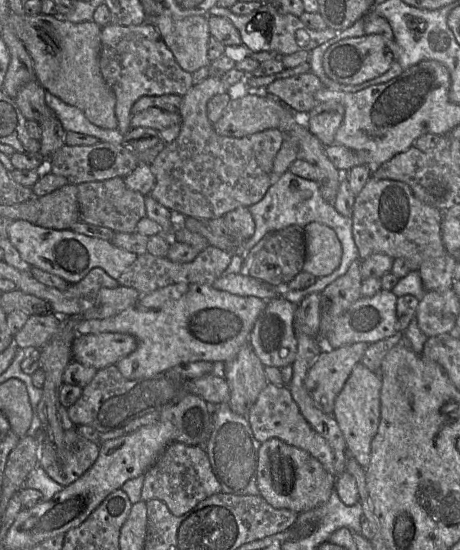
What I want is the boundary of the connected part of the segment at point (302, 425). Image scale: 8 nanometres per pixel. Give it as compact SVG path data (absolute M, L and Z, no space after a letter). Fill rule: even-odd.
M268 383L259 393L255 403L250 408L247 419L254 438L263 443L271 438L303 449L316 458L324 469L335 476L335 463L333 450L326 441L302 415L298 404L294 401L288 386L278 386Z

